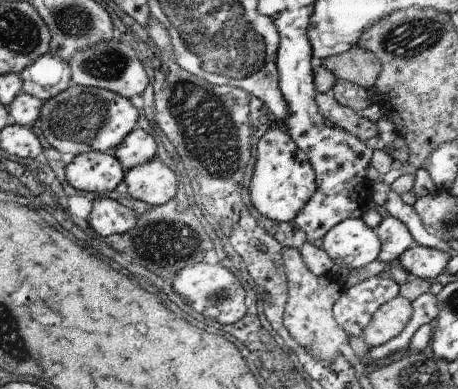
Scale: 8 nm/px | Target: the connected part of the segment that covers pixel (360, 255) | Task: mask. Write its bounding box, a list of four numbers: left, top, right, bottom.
[321,218,381,270]

